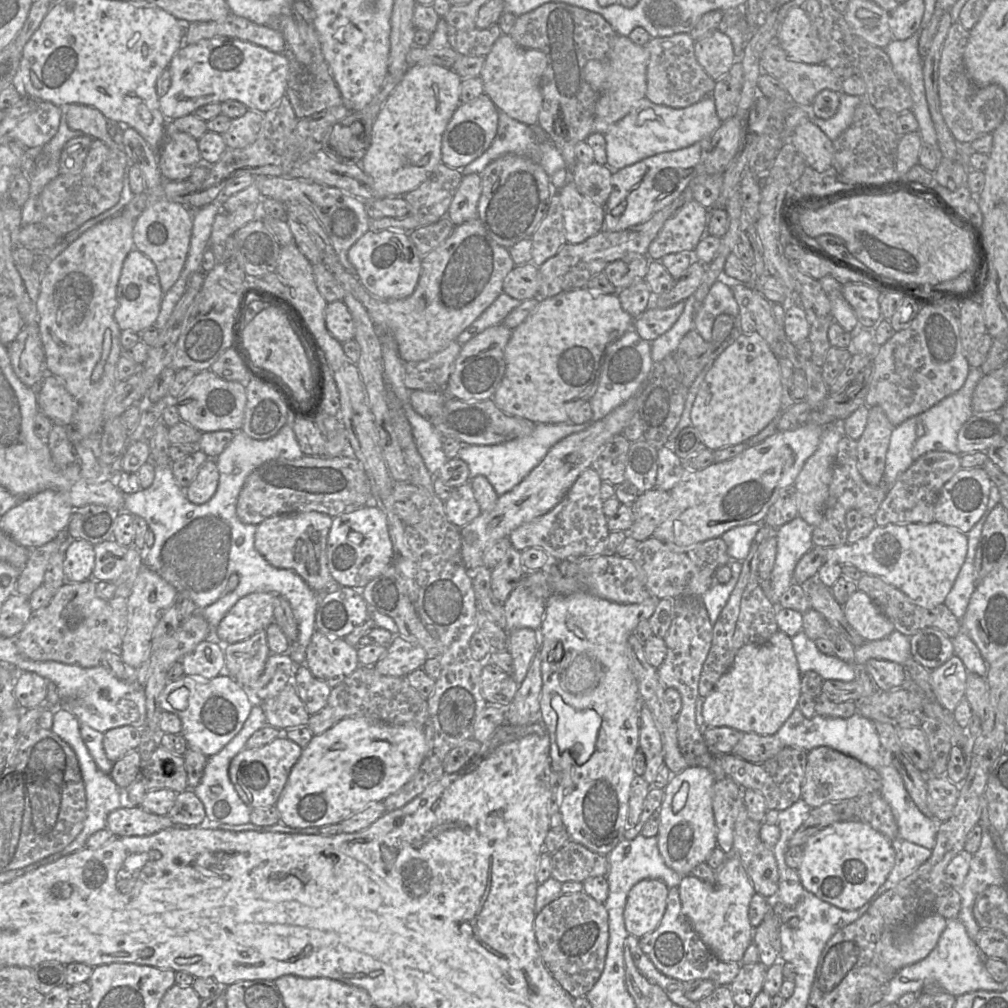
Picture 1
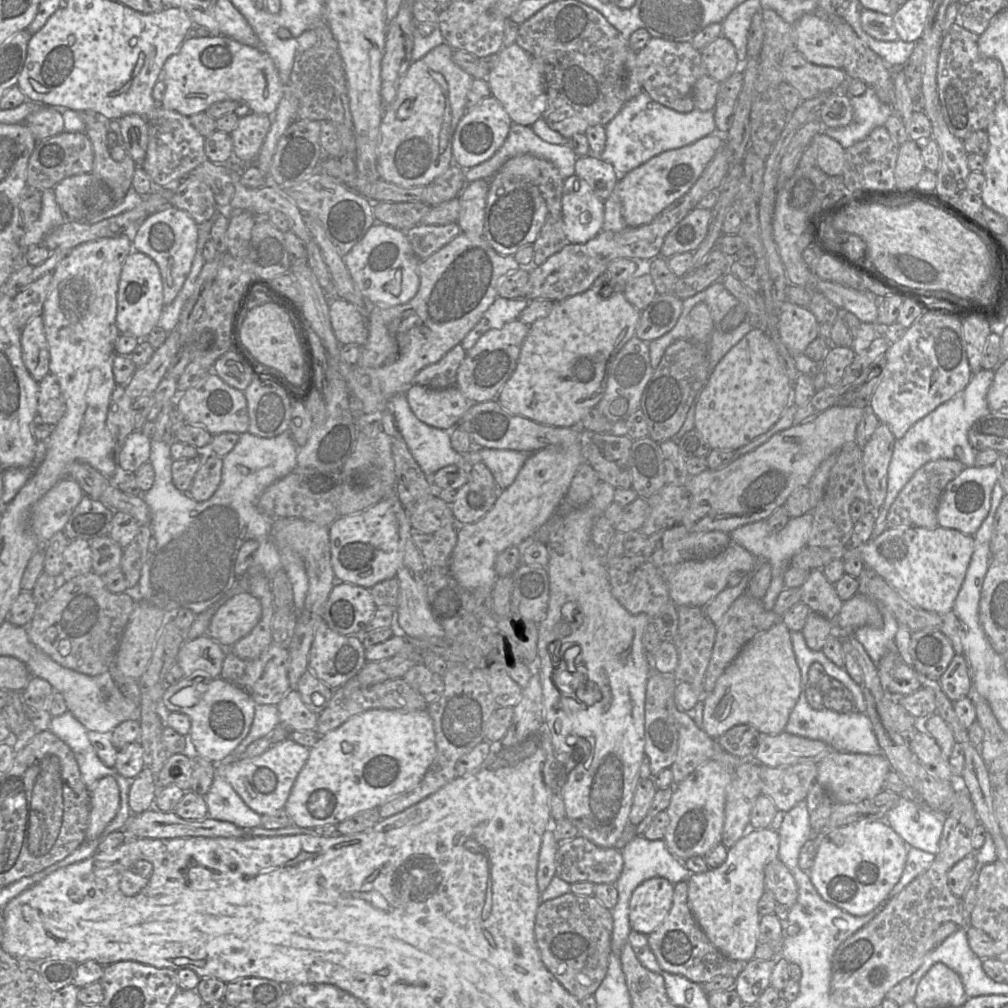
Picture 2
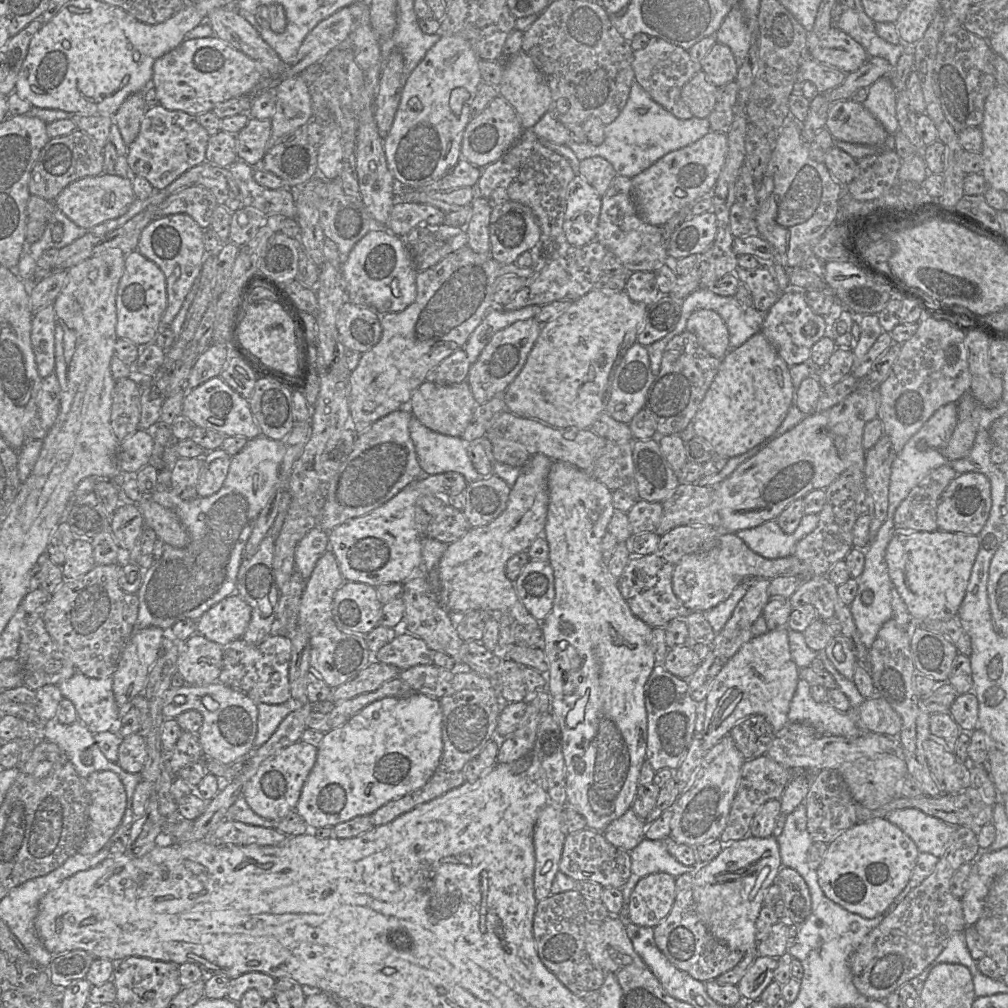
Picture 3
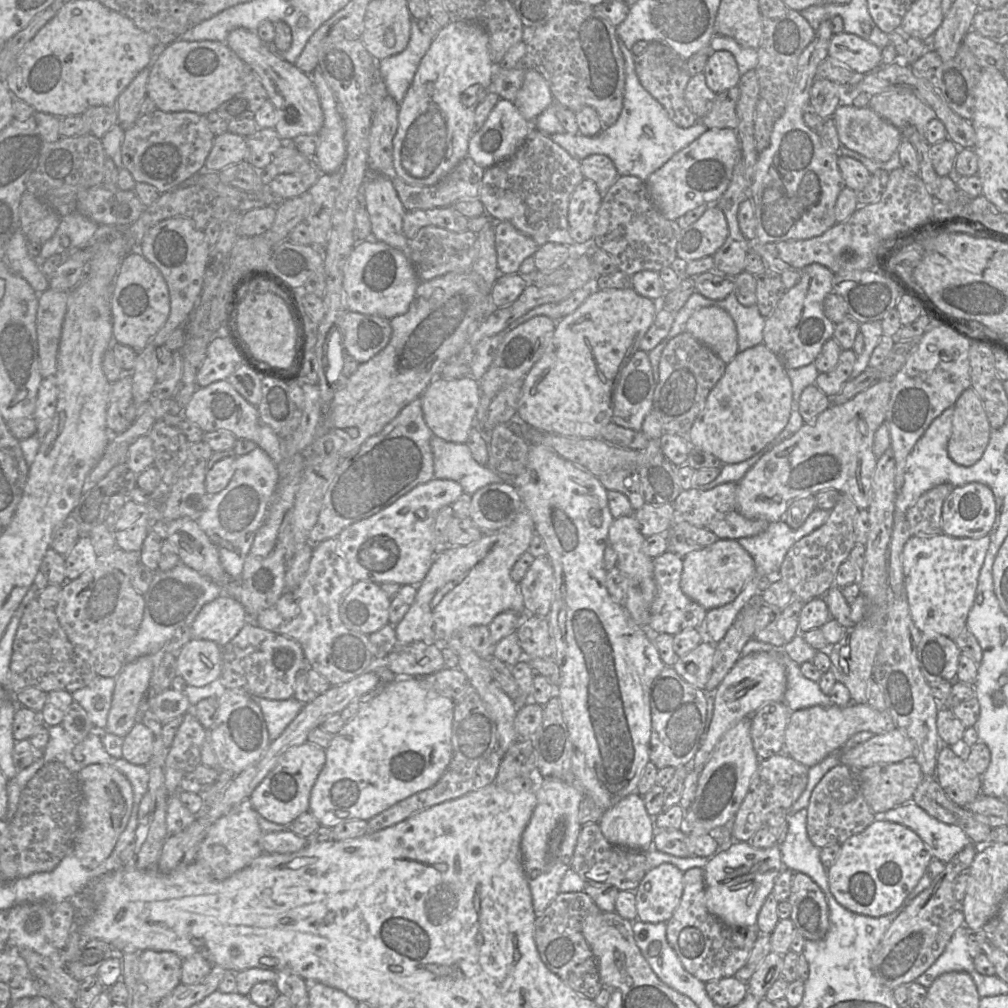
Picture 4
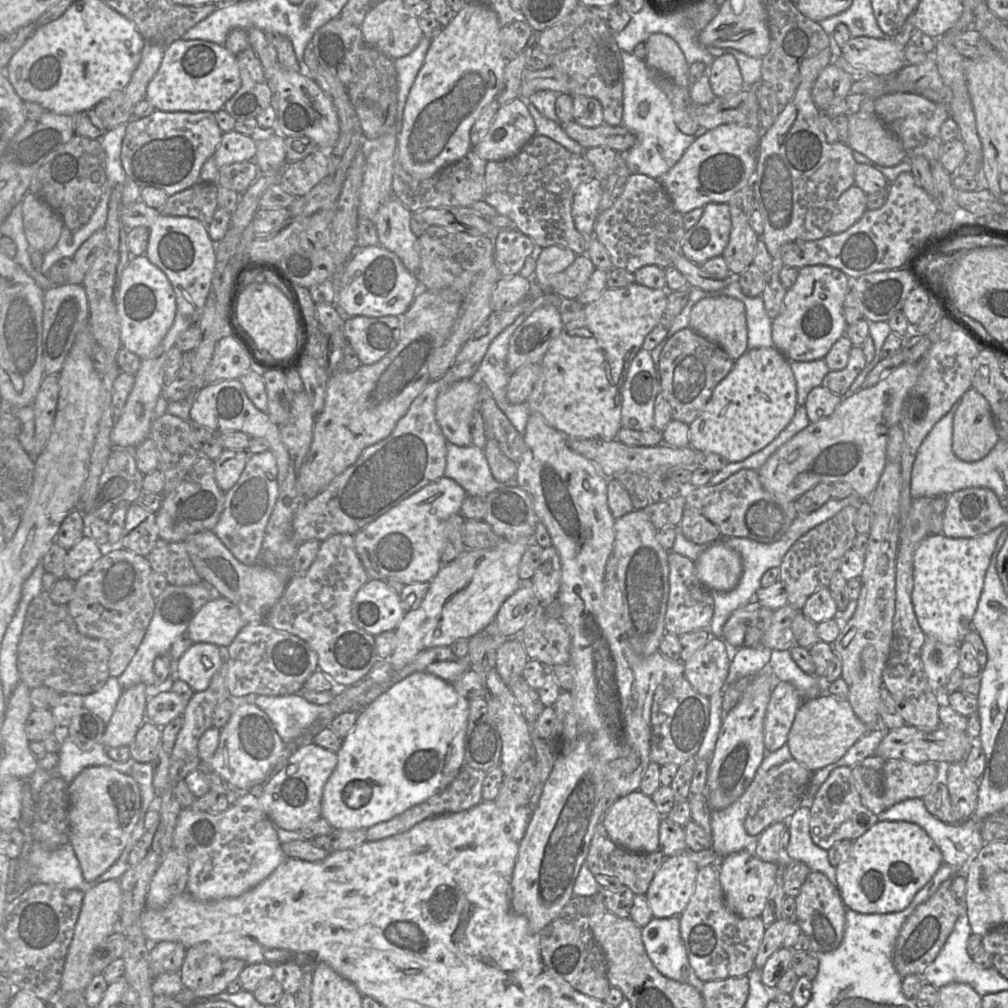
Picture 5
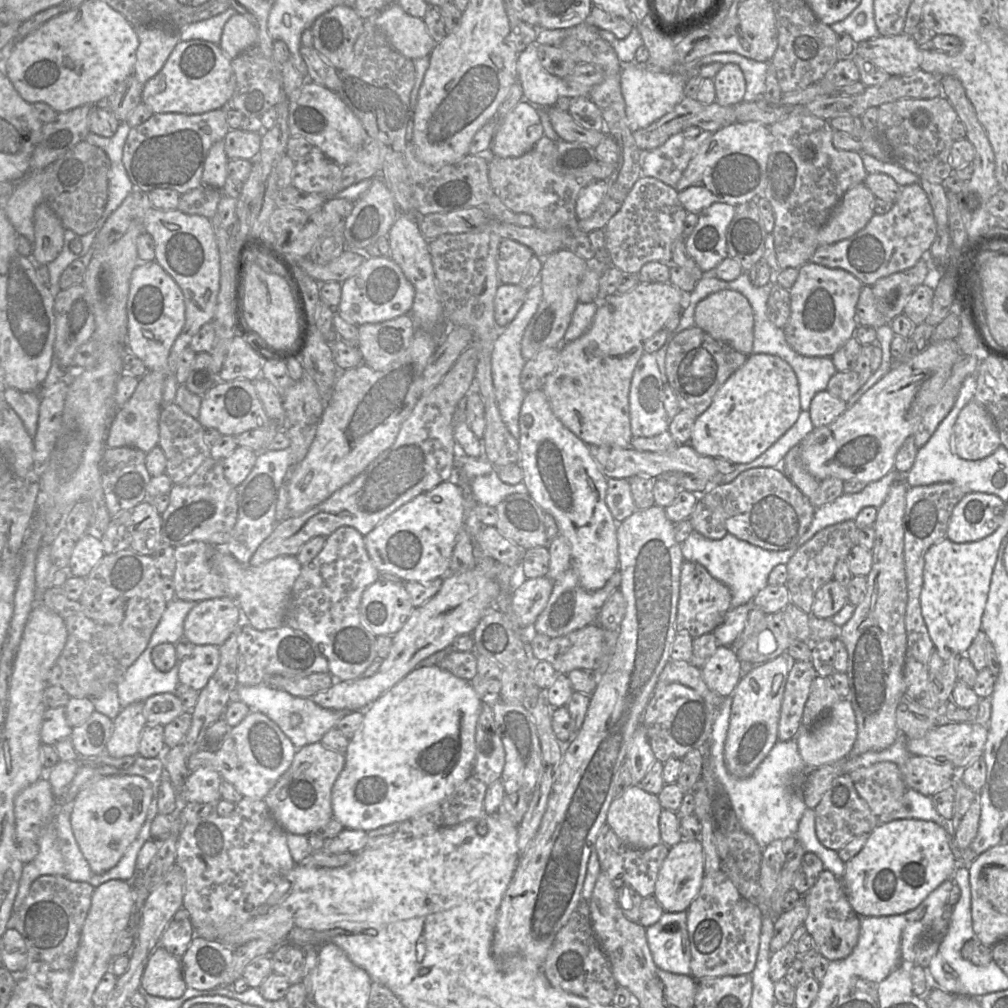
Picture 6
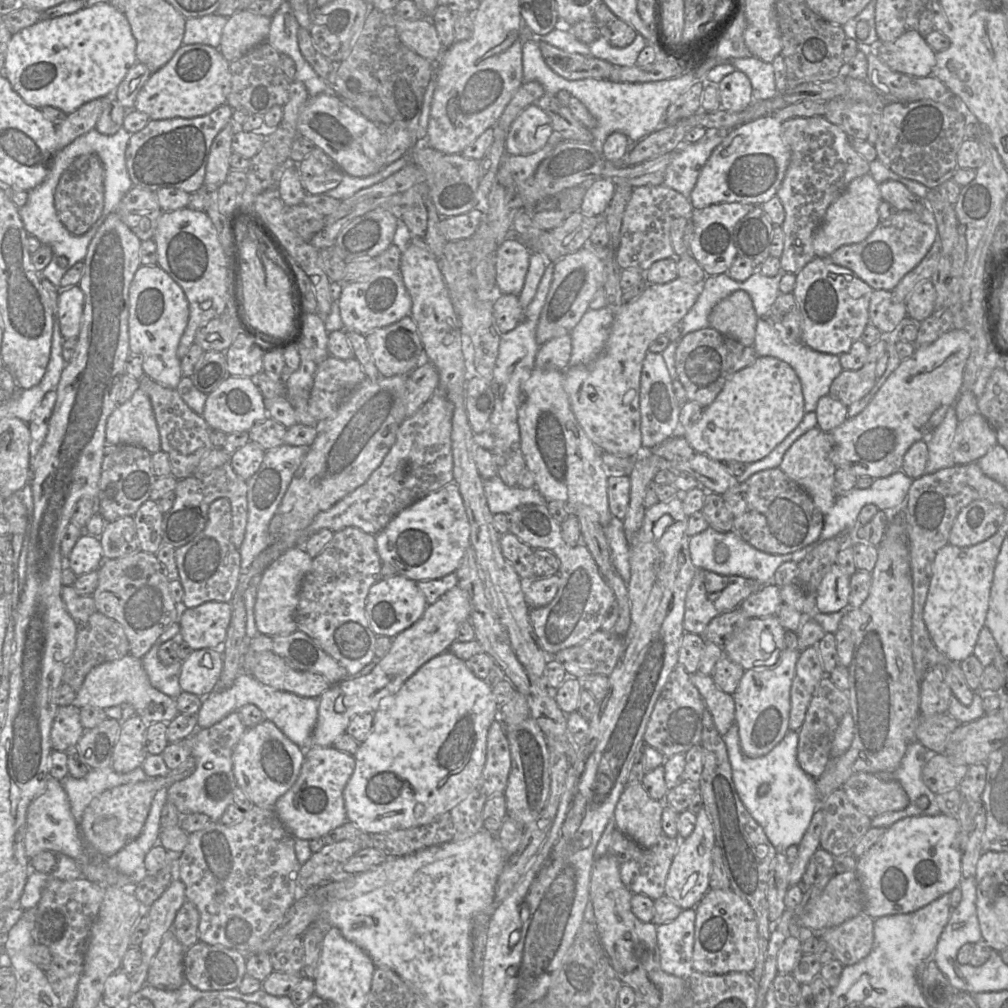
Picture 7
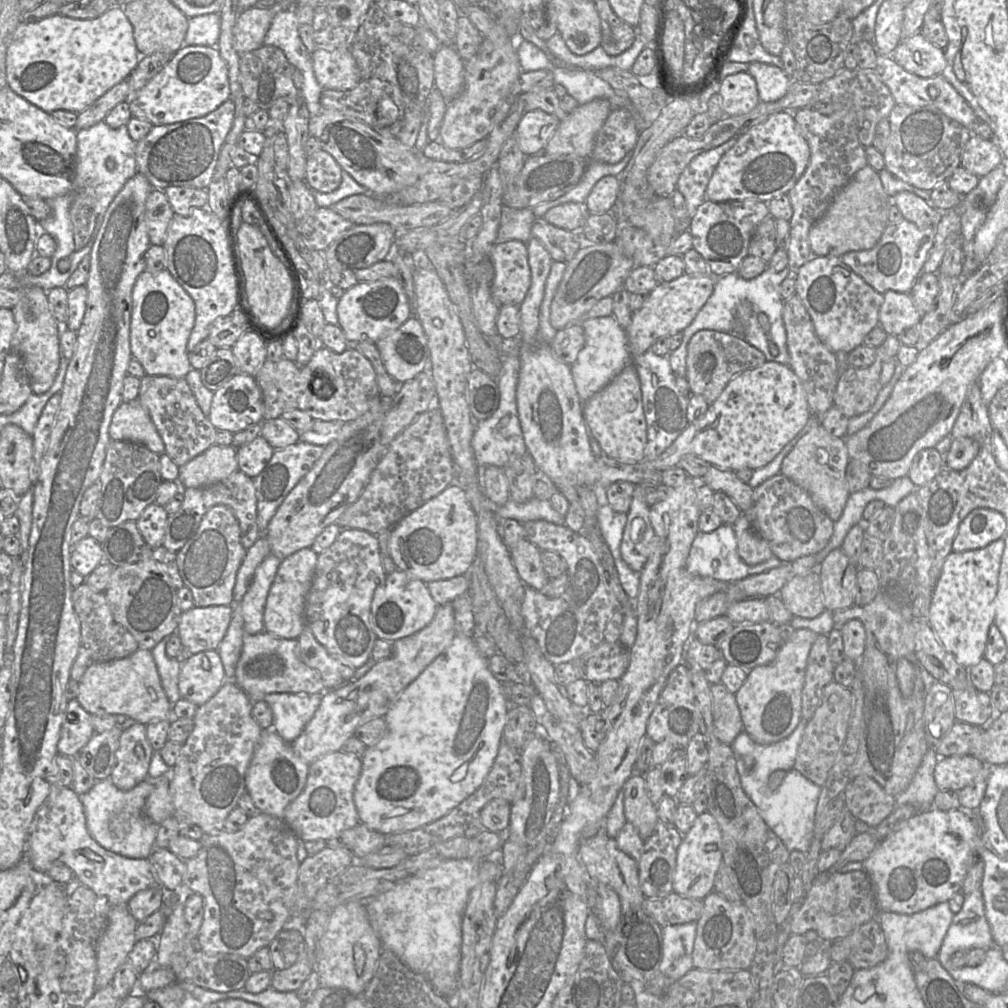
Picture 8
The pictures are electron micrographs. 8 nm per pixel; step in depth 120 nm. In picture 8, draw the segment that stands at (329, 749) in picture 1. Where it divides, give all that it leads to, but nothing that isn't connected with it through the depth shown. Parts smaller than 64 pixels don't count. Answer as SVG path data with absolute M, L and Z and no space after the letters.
M456 634L450 646L400 693L384 716L387 724L385 736L377 744L367 747L362 756L362 770L354 789L354 803L360 823L386 835L418 829L448 814L478 789L491 770L503 738L503 729L506 724L509 707L510 704L503 693L501 682L489 670L488 658L480 653L474 637Z

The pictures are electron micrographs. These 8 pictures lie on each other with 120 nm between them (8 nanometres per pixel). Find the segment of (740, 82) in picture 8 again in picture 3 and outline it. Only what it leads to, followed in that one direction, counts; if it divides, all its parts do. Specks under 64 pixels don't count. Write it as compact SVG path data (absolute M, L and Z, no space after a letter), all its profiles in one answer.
M716 41L700 64L708 81L717 88L736 80L738 67L735 57L725 44Z

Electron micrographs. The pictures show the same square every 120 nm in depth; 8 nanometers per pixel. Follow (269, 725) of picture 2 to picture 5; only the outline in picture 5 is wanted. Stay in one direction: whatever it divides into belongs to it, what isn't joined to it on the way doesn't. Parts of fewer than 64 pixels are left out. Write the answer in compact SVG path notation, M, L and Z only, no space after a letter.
M301 694L283 696L255 695L251 701L272 721L277 733L287 746L303 735L330 705L307 701Z

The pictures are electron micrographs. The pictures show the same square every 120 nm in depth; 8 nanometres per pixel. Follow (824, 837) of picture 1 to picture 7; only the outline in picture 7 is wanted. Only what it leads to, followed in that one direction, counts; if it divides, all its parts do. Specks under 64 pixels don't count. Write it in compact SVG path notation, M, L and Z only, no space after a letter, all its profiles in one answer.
M939 813L903 818L885 828L881 838L857 859L858 874L865 898L865 912L873 919L914 912L956 888L962 877L959 822L956 816Z

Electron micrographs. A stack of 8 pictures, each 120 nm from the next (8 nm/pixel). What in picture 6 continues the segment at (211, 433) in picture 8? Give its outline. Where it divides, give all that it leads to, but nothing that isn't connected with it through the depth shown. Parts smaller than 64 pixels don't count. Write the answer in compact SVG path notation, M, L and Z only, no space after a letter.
M172 402L161 407L158 446L166 458L165 473L173 484L186 480L210 456L210 447L204 441L204 430L198 419L185 413L176 403Z

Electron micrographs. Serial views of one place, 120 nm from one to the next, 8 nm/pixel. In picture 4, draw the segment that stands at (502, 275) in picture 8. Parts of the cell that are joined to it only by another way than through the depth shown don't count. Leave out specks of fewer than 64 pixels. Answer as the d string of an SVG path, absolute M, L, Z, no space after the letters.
M507 221L495 222L494 234L500 274L518 273L524 259L533 256L539 247L531 237Z

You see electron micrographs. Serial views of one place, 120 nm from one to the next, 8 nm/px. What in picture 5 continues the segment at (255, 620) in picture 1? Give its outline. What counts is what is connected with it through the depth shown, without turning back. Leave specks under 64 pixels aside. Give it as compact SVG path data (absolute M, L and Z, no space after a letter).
M218 597L207 602L192 618L187 632L193 643L228 647L244 625L239 608L230 600Z

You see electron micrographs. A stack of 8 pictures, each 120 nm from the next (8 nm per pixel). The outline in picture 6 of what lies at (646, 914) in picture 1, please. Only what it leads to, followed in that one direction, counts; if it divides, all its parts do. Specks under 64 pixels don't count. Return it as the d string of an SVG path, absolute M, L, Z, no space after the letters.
M682 839L669 849L658 873L654 897L665 912L687 911L701 889L704 876L704 854L701 842Z

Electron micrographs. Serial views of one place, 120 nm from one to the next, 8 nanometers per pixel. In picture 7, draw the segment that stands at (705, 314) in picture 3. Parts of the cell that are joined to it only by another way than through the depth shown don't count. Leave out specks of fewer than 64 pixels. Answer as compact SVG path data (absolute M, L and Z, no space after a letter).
M737 290L720 301L709 315L709 326L731 337L744 346L753 346L757 315L752 299L743 290Z

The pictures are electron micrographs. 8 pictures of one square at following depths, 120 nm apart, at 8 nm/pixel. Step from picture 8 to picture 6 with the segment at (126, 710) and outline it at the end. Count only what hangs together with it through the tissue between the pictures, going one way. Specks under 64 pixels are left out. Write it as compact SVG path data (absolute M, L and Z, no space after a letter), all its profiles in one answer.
M160 693L147 698L143 714L148 724L166 725L186 711L175 693Z

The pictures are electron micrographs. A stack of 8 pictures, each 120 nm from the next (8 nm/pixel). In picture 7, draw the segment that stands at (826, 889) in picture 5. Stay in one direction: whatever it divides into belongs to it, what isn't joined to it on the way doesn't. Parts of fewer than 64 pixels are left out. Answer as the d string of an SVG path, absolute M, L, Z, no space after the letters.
M861 912L838 926L815 933L831 946L836 960L844 966L853 965L864 959L872 949L874 919Z

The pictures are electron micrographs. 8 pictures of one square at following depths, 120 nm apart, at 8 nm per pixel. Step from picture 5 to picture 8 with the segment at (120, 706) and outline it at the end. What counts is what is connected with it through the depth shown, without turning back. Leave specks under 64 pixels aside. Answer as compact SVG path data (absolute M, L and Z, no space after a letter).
M135 722L122 731L116 750L116 763L110 775L113 784L128 791L148 778L153 748L147 738L146 725Z

